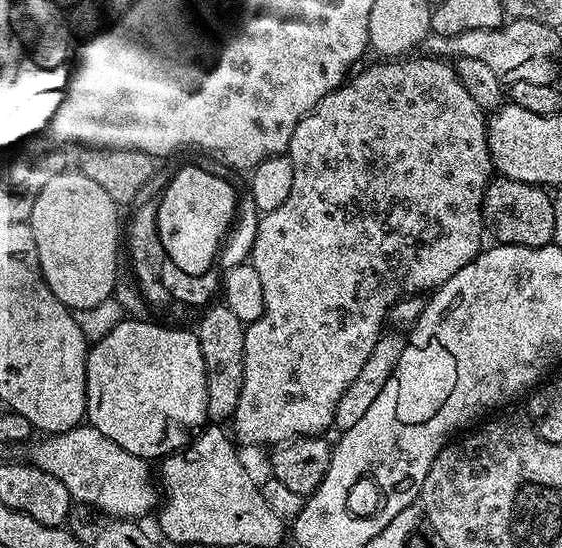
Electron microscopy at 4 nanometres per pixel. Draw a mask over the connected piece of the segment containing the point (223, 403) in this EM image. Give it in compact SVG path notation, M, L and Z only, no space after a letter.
M224 303L206 308L201 322L195 326L199 347L203 351L205 370L207 371L207 407L208 420L213 423L225 423L233 416L243 391L245 374L245 325Z

